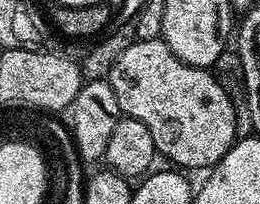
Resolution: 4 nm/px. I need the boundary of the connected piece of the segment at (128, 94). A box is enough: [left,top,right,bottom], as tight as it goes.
[107,38,239,170]

